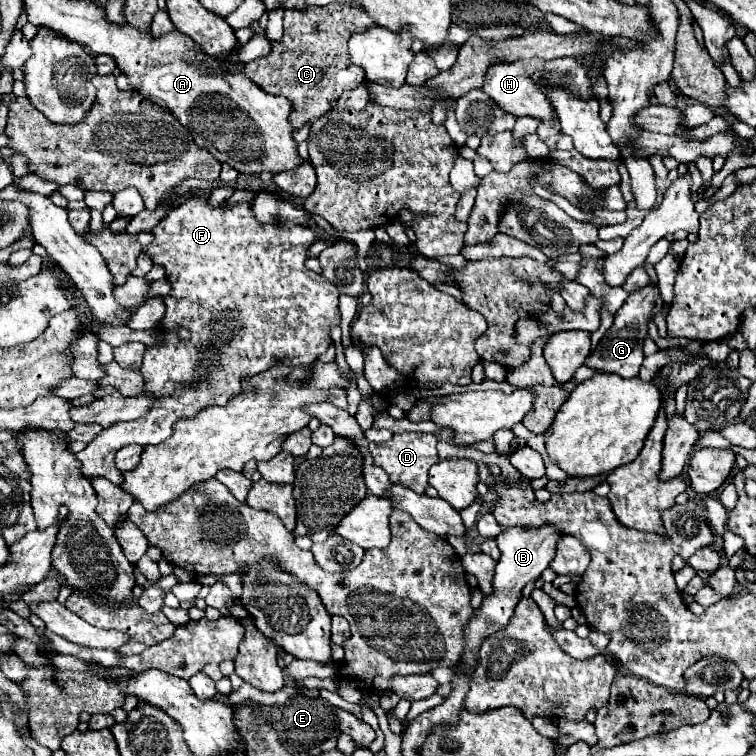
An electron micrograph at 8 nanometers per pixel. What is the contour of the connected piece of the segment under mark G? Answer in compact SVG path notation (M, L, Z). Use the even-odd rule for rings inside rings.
M644 286L636 292L632 292L628 296L628 300L624 302L624 306L616 312L616 320L610 326L610 330L606 330L606 334L602 336L600 344L590 352L590 356L586 358L586 366L596 370L596 372L612 372L618 374L622 378L632 378L638 376L638 370L642 366L644 354L642 354L642 342L644 336L648 334L646 322L650 318L650 310L656 306L656 296L658 296L658 288L656 286Z

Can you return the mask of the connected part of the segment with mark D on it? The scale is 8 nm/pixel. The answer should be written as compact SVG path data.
M402 432L394 434L392 440L382 442L382 444L370 444L370 454L374 458L374 464L380 466L392 482L406 484L408 488L416 490L418 494L424 494L428 486L428 470L432 464L436 464L440 459L436 452L436 436L434 434L414 434L414 432Z

